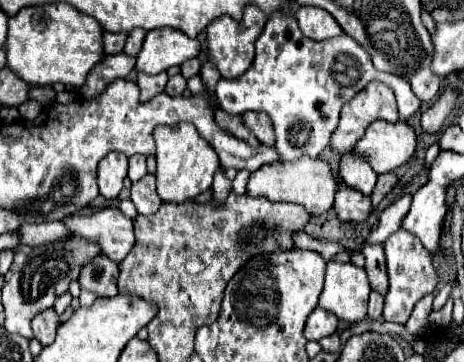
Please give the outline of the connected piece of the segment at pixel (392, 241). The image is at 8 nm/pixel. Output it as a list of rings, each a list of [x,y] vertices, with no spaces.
[[[404,230],[394,232],[384,242],[384,250],[386,250],[386,264],[388,264],[388,276],[390,276],[390,290],[384,296],[384,312],[382,312],[382,318],[386,322],[406,324],[408,318],[410,318],[410,312],[412,312],[414,304],[422,296],[434,292],[434,288],[438,284],[438,276],[436,276],[436,270],[432,266],[430,252],[422,246],[422,242],[416,236],[408,234]]]

